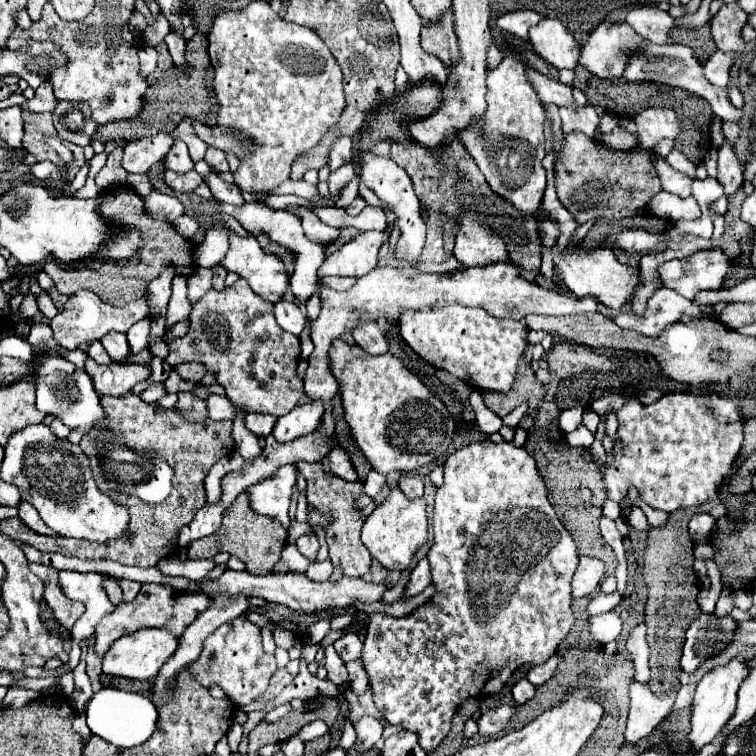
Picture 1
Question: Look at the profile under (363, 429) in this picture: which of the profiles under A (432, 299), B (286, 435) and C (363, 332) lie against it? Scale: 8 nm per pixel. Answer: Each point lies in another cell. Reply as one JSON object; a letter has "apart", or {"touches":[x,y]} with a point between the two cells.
{"A":{"touches":[329,368]},"B":"apart","C":{"touches":[368,353]}}

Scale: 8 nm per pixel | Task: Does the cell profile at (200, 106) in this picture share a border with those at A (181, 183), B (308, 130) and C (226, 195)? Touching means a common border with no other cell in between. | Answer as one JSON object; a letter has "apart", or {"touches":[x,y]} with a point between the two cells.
{"A":"apart","B":{"touches":[207,52]},"C":"apart"}

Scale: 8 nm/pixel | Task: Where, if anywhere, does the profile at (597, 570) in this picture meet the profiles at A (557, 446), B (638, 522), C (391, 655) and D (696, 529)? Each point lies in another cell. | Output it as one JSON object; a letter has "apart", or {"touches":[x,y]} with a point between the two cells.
{"A":{"touches":[596,558]},"B":"apart","C":{"touches":[572,575]},"D":"apart"}

